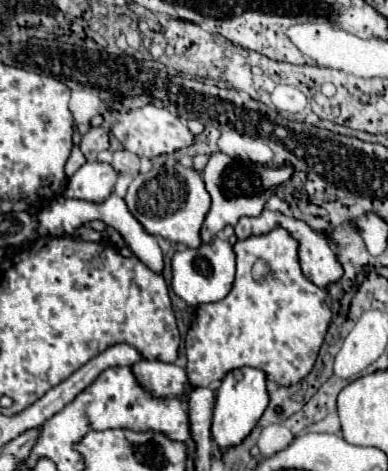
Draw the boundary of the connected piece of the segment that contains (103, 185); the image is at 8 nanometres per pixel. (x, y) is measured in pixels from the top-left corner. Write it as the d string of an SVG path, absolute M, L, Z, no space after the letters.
M85 163L77 169L73 177L69 177L69 185L65 189L65 197L83 199L89 203L105 201L117 181L117 173L109 163Z

